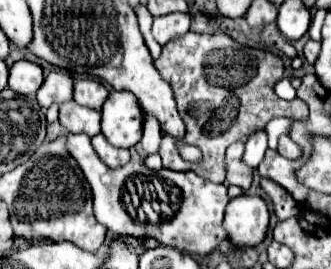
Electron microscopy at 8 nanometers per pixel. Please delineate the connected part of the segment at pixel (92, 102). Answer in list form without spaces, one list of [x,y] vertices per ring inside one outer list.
[[[76,79],[74,81],[74,101],[76,103],[100,111],[106,97],[108,97],[108,91],[100,81],[94,81],[94,79]]]

